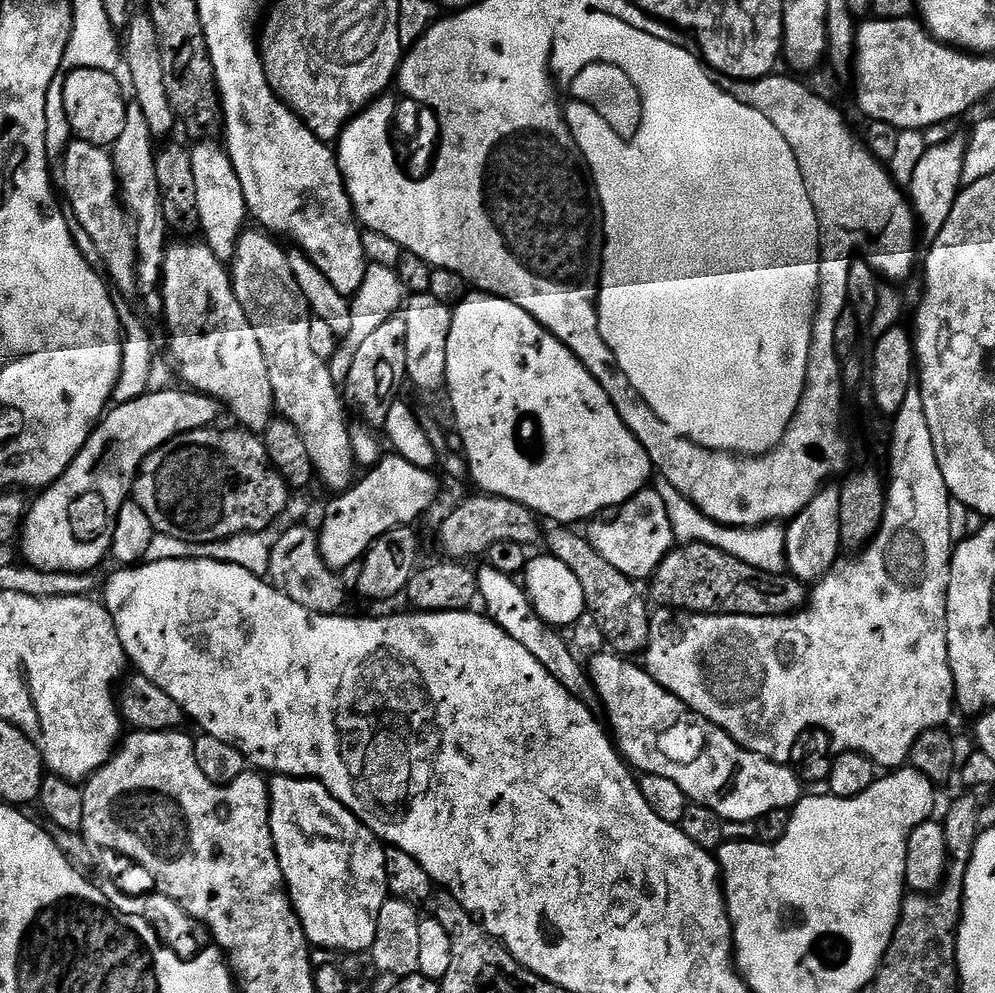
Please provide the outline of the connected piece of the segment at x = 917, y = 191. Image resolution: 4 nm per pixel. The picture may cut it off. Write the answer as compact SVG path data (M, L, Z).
M963 135L952 136L941 144L933 143L926 150L926 154L922 154L917 168L914 169L914 178L906 185L912 211L916 213L918 228L923 239L925 236L925 241L935 240L942 226L946 226L946 218L950 218L950 210L954 210L954 202L964 184L962 166L967 149L968 142Z

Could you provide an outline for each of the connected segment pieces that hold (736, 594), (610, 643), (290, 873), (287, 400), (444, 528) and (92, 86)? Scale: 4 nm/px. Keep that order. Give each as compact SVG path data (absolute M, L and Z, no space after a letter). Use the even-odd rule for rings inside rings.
M680 544L673 547L672 551L666 554L666 558L662 558L658 570L651 576L651 584L650 600L653 605L701 616L791 616L793 612L798 612L807 605L810 595L805 581L797 580L791 574L763 572L714 546L705 544Z
M552 526L547 529L547 551L558 562L566 562L570 571L578 577L578 583L582 585L582 598L587 615L591 617L604 635L607 647L611 651L625 657L636 658L648 647L650 638L650 604L639 592L637 581L631 580L622 570L614 570L598 550L583 535L580 536L568 526Z
M298 776L271 777L268 786L270 830L274 850L282 866L284 887L292 900L292 909L300 919L309 945L329 948L332 952L364 952L372 947L378 934L378 914L390 898L386 882L386 848L382 841L365 826L326 786L316 780Z
M260 230L255 231L241 232L240 240L236 243L236 254L230 264L232 289L246 318L250 318L250 326L254 326L254 334L258 334L258 346L262 346L266 370L270 370L270 386L274 386L276 412L293 424L298 429L298 434L302 434L302 443L310 454L313 473L319 480L321 478L329 488L329 493L339 494L352 487L358 472L357 462L352 457L352 428L348 424L347 414L344 413L346 400L334 378L330 378L325 357L320 357L312 345L312 309L294 278L294 270L290 270L288 252L280 249L271 235Z
M475 495L462 501L440 524L440 548L448 555L445 557L464 562L467 556L480 556L495 544L532 544L539 536L541 539L541 521L535 512L501 496Z
M75 68L64 77L64 112L69 120L71 135L78 140L85 140L99 147L107 149L118 142L122 135L122 129L126 127L126 103L118 82L115 81L113 73L103 72L100 69Z

